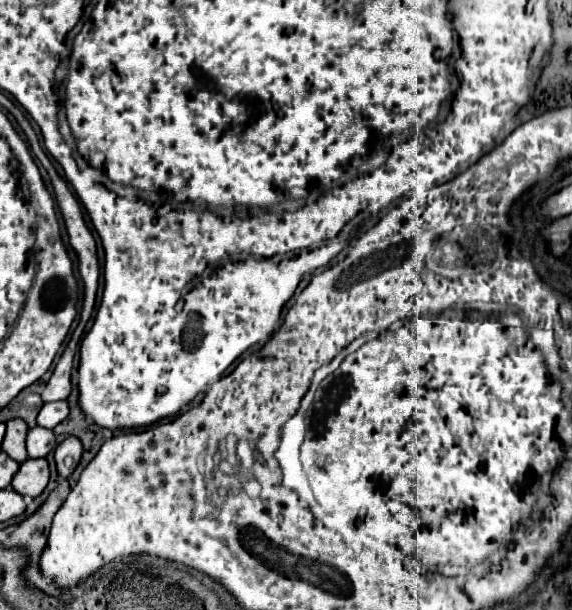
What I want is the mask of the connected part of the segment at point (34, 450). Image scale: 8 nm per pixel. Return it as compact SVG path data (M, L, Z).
M41 426L31 428L27 434L27 452L29 458L45 458L51 450L55 450L57 440L51 430L45 430Z

